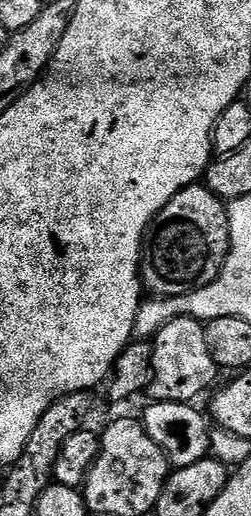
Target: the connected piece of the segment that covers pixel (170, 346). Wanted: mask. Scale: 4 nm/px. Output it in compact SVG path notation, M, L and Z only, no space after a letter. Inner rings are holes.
M197 319L170 321L152 343L152 385L150 395L158 403L192 403L216 379L218 368L206 345L205 324Z

